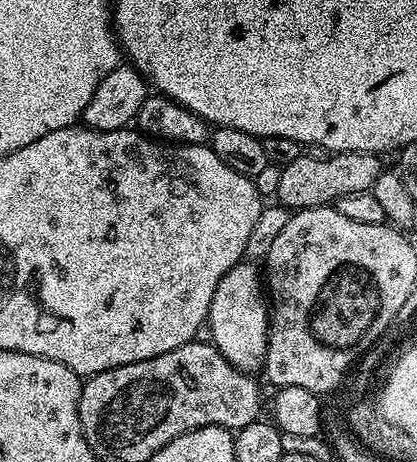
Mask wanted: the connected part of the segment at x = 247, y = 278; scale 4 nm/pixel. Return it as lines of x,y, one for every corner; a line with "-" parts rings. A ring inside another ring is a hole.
242,260
233,265
219,280
207,319
207,334
211,344
236,370
257,372
264,367
269,343
269,311
267,290
262,275
252,261

